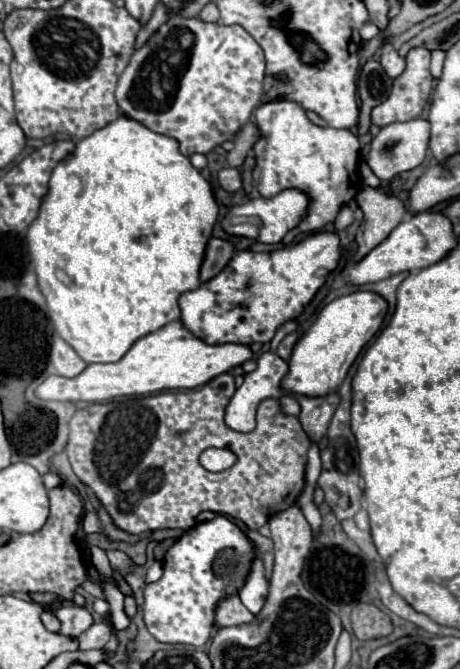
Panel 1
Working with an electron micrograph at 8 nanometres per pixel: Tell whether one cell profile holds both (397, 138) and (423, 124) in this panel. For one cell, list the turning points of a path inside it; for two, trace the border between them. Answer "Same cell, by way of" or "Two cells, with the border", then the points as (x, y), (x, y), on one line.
Same cell, by way of (397, 136)

